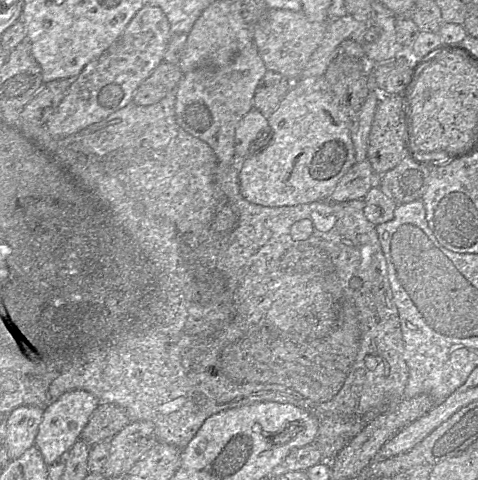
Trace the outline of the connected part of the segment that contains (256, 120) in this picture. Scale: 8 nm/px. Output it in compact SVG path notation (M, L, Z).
M253 108L238 123L235 131L235 154L237 159L244 160L252 150L258 135L269 127L268 117Z

